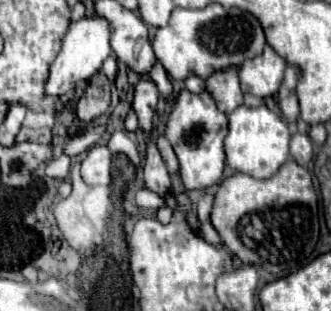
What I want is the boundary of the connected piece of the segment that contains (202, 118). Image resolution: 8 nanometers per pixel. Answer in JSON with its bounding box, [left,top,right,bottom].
[166,89,228,191]

